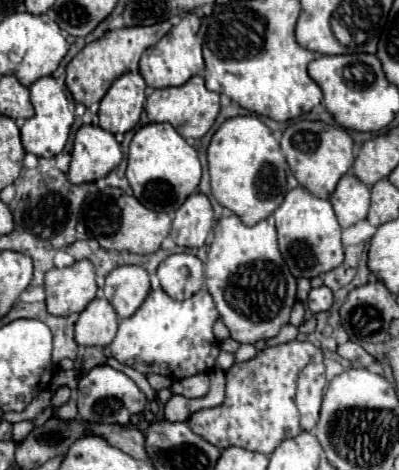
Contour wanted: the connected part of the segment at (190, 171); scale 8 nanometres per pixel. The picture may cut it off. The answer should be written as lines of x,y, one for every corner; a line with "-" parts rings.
149,123
135,133
129,145
125,177
141,205
173,213
197,189
201,181
201,163
197,151
169,123

